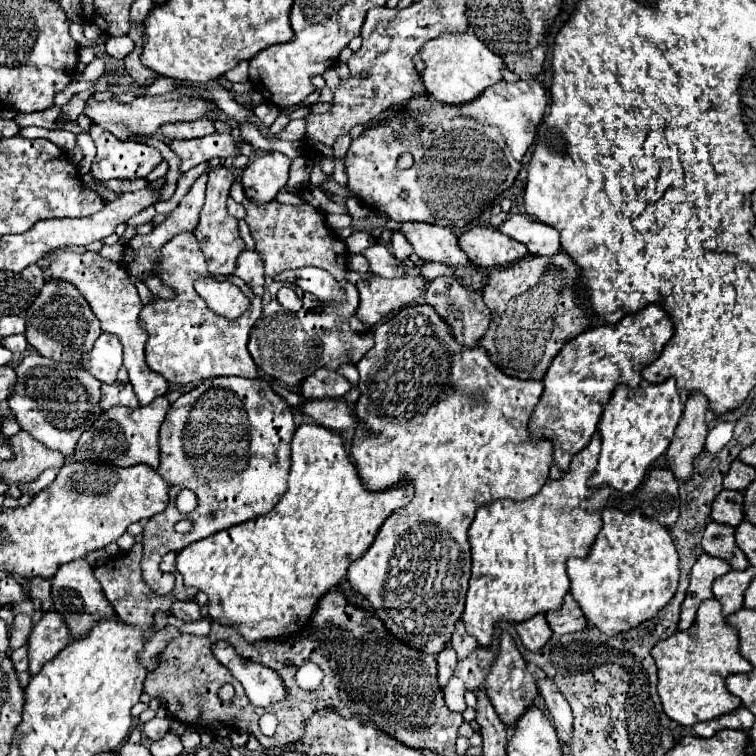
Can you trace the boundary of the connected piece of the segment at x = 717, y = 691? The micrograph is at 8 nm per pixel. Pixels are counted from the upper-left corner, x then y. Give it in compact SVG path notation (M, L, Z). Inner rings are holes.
M716 598L704 600L694 626L658 642L652 648L652 656L658 666L658 694L664 712L680 726L694 726L742 706L742 702L728 692L724 680L730 674L750 672L752 664L742 658L738 650L738 630L728 624L722 614L722 604Z

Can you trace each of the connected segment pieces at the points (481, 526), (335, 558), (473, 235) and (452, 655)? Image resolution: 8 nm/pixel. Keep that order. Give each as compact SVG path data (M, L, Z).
M596 432L592 442L572 458L570 470L560 480L548 480L544 488L522 502L514 500L496 500L488 506L482 506L476 512L476 518L468 530L471 546L471 578L466 610L462 614L462 622L466 632L478 640L480 646L490 648L492 630L496 622L524 622L536 614L546 614L550 610L560 610L564 604L564 596L570 590L570 580L566 574L566 560L570 556L584 558L588 556L600 528L602 518L600 512L606 508L610 488L590 488L588 478L594 474L600 454L600 434Z
M304 424L296 430L292 440L288 490L274 510L190 544L178 554L176 570L184 576L186 586L194 586L208 594L210 620L224 626L236 626L250 644L292 638L292 634L308 626L320 598L340 584L350 562L360 558L372 546L380 524L384 524L384 520L398 508L408 506L412 496L414 488L408 482L398 484L388 492L368 492L360 484L356 466L346 454L342 438L322 426Z
M476 226L460 236L460 248L480 268L510 266L528 256L528 248L496 228Z
M446 644L446 648L436 656L436 660L438 660L438 684L440 684L440 688L444 688L454 672L456 662L458 662L456 652L452 650L450 644Z

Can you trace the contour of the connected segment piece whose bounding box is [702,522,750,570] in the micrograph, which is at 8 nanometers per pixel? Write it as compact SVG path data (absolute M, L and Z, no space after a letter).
M710 522L702 536L702 548L706 554L712 554L712 556L722 558L728 564L732 564L734 570L744 570L750 564L748 564L744 552L738 548L734 534L736 534L736 530L732 526Z

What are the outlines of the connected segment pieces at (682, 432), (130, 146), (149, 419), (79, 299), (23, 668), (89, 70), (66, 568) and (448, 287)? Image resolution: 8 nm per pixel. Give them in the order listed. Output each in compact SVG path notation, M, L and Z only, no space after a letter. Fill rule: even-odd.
M690 394L684 404L682 420L676 426L676 434L668 446L666 460L678 482L688 482L694 472L694 458L704 450L708 426L708 400L700 394Z
M96 124L92 126L90 136L98 148L92 162L92 174L96 180L146 178L162 162L162 154L156 148L140 142L120 142Z
M160 396L152 404L140 406L136 410L124 408L124 406L110 408L92 424L92 430L88 434L86 432L82 434L82 440L78 442L76 454L72 460L106 462L106 464L114 464L114 466L122 466L122 468L136 466L136 464L146 464L150 468L158 468L158 464L160 464L158 432L160 432L160 426L164 422L168 408L170 408L170 402L166 400L166 396ZM86 436L92 436L92 442L88 442Z
M52 278L46 280L44 288L26 312L26 338L42 354L54 360L70 360L82 366L82 356L92 348L94 340L100 336L100 322L88 308L88 302L72 284L56 284Z
M22 646L18 650L12 650L10 660L14 662L14 670L18 674L20 686L26 688L28 682L30 682L30 672L28 672L28 646Z
M94 58L86 68L84 68L84 74L88 80L96 80L98 76L104 74L104 60L102 58Z
M84 558L60 566L56 576L52 578L52 600L54 600L54 610L62 614L74 640L82 640L84 636L88 636L96 620L116 618L116 612L112 612L112 606L108 604L100 582L94 578L94 572Z
M440 276L440 278L436 278L436 280L430 282L424 298L426 298L426 304L430 304L432 308L436 308L438 316L452 328L452 336L456 338L458 344L470 346L470 348L478 346L478 342L482 340L482 336L486 334L488 324L490 324L490 312L488 312L486 304L482 302L480 292L466 290L452 276Z

